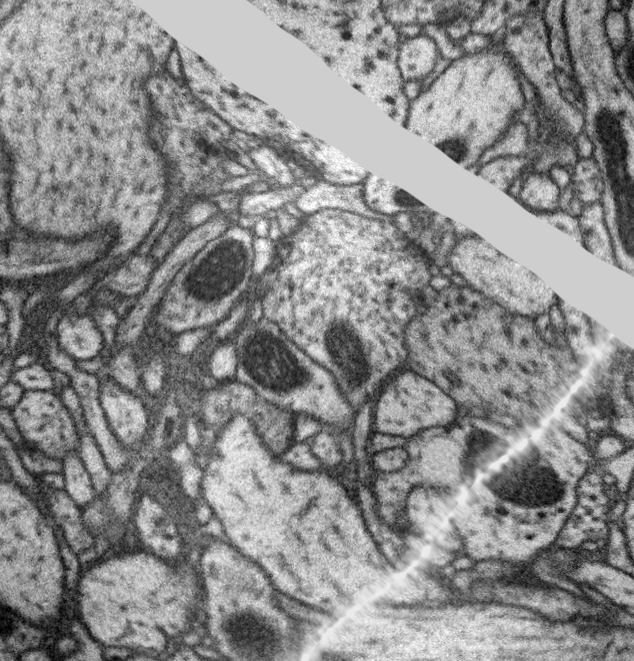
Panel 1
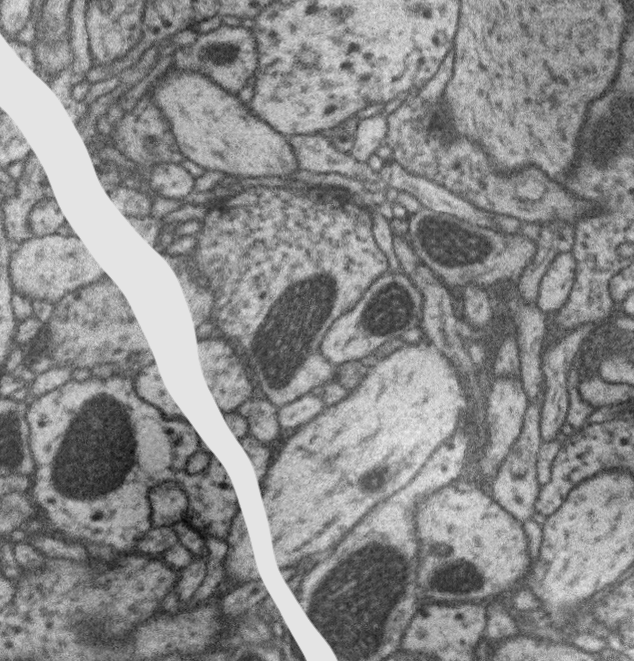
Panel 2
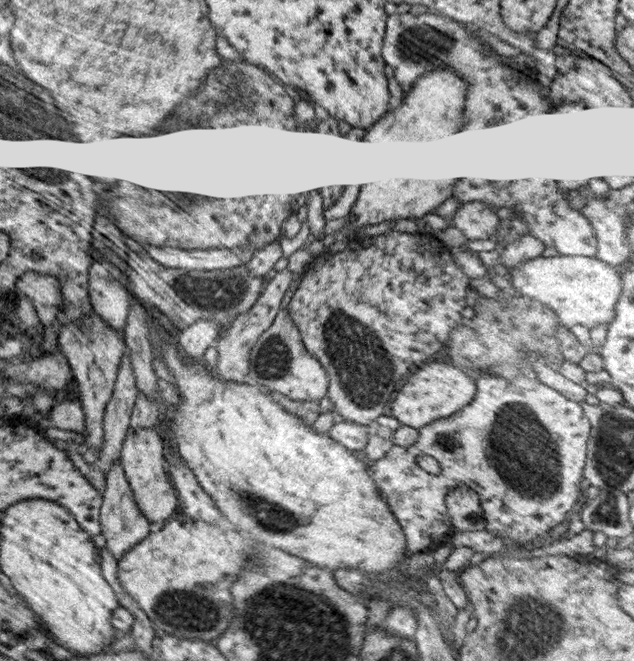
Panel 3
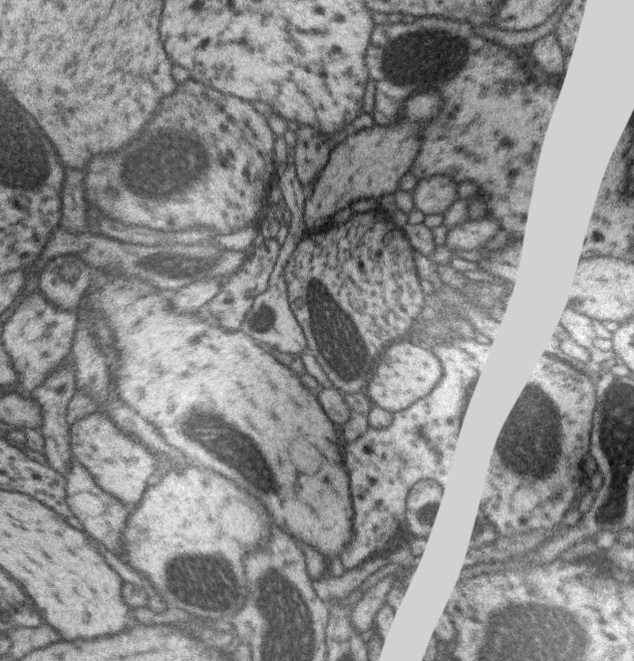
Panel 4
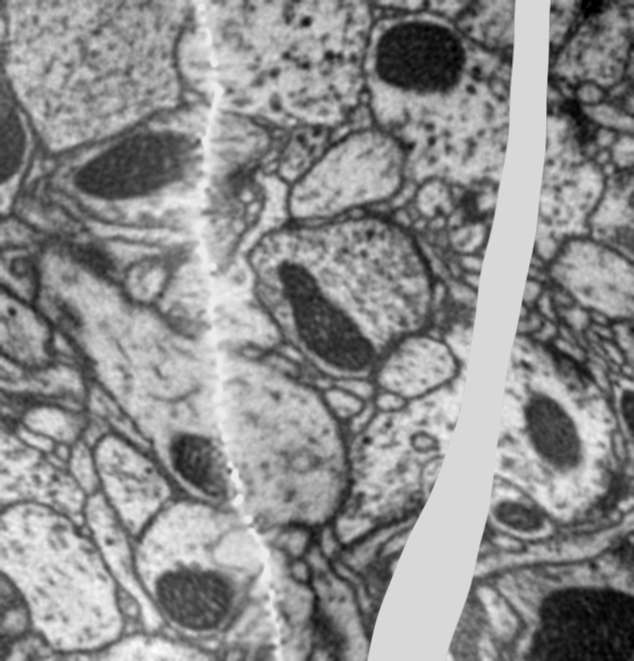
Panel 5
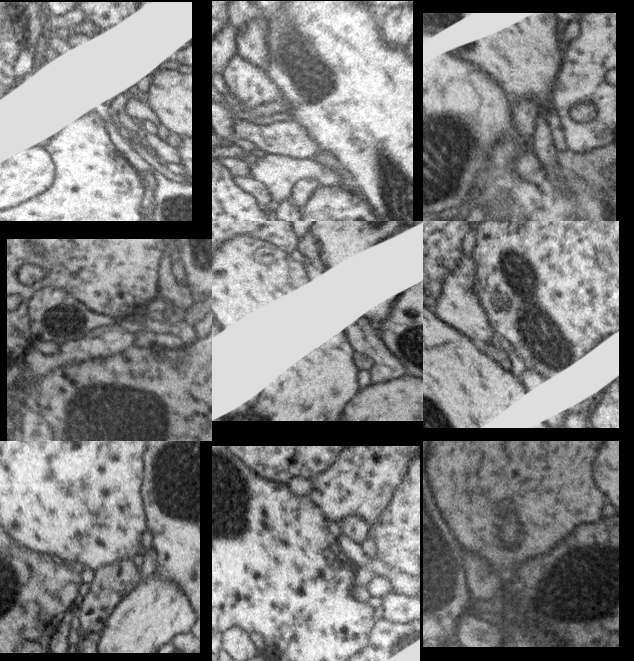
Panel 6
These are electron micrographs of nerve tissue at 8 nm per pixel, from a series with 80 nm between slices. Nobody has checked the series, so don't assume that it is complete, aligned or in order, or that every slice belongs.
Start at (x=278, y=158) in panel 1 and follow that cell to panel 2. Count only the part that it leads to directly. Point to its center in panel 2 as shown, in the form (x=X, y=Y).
(x=372, y=132)

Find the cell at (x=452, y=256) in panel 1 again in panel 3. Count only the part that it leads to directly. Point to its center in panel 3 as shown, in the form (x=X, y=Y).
(x=581, y=290)

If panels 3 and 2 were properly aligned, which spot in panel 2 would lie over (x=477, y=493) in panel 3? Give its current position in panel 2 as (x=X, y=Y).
(x=151, y=491)

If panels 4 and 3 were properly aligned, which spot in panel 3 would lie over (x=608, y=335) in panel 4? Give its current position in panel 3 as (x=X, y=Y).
(x=596, y=351)

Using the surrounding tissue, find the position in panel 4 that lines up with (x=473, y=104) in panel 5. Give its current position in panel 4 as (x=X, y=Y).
(x=485, y=98)

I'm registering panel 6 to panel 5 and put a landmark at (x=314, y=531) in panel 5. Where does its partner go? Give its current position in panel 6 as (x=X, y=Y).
(x=545, y=127)

